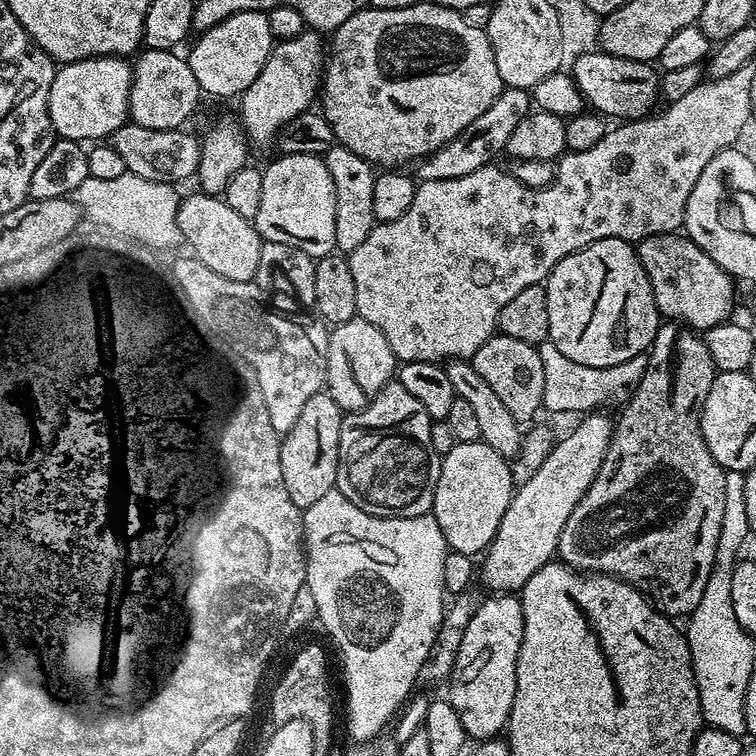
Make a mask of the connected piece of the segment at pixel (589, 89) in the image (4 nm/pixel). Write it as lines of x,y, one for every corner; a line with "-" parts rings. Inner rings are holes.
595,50
577,58
570,69
570,75
573,84
583,94
585,105
605,118
613,116
613,121
641,120
657,107
658,72
651,63
618,58
609,52

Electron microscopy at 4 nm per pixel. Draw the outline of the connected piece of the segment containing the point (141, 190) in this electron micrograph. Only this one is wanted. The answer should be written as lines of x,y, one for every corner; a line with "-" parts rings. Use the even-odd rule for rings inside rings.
127,171
123,172
119,178
94,178
93,176
88,176
86,182
82,182
82,186
78,186
78,190
72,192
70,199
79,206
81,213
83,213
87,219
89,216
89,218
96,223
93,225
99,226
101,229
107,230
109,233
123,236
125,240
135,240
137,244
142,244
149,250
160,250
156,248
172,248
176,243
179,245
182,240
180,231
178,230
178,218
176,217
176,211
178,210
182,196
181,193
178,194
176,191
177,189
173,187
173,185
167,184
166,182
150,182
150,178
138,178
138,174

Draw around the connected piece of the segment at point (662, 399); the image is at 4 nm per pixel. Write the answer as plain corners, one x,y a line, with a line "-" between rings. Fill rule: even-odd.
676,322
661,323
647,357
646,370
642,374
642,378
636,383
636,387
631,389
630,395
623,405
625,408
624,413
620,416
620,421
618,419
615,421
612,440
606,450
606,458
602,462
590,490
586,490
582,502
578,502
578,506
574,506
574,510
558,538
556,556
568,567
575,568
581,574
617,576
619,580
633,584
639,592
644,593
655,604
659,612
664,613
665,616
687,618
691,616
694,606
698,606
698,602
702,602
702,590
706,590
706,582
710,578
712,567
716,561
718,534
722,530
722,518
726,514
726,506
730,502
730,496
728,496
729,477
724,468
718,466
718,462
714,462
714,454
710,454
710,450
706,450
706,442
702,438
702,426
700,425
702,406
706,402
706,394
710,394
710,386
714,382
717,370
712,361
710,350
704,345
703,335

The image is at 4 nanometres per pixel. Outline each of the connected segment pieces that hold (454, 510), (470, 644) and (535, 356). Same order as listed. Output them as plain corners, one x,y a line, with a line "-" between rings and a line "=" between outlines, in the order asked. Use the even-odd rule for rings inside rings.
475,440
457,443
450,454
442,457
439,469
430,514
438,522
451,551
479,557
492,545
502,514
506,514
506,506
512,501
512,465
505,456
=
492,594
481,599
474,618
470,618
462,634
456,665
446,684
446,699
458,710
458,718
462,718
462,726
473,741
490,740
505,731
514,706
518,650
523,633
519,595
=
494,334
473,354
470,363
482,379
498,394
499,400
514,414
514,418
521,422
537,419
536,411
544,408
542,386
546,386
542,371
542,358
539,347
530,342
521,342
519,338
510,338
503,334

